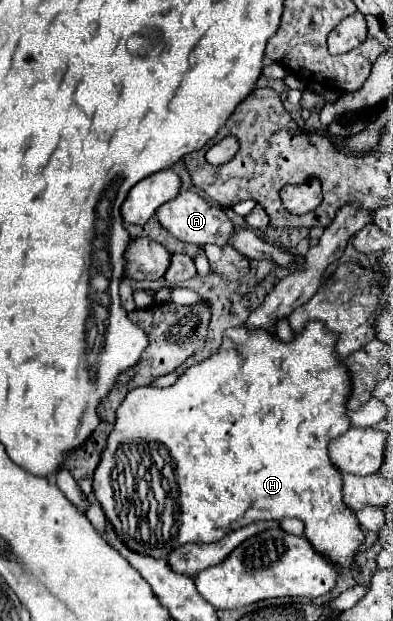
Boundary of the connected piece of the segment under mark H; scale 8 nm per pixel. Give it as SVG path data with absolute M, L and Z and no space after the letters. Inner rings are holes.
M311 320L309 324L305 324L305 328L301 332L295 332L293 340L289 340L289 342L283 342L279 336L269 336L269 332L261 332L261 328L257 328L257 332L249 332L249 328L245 328L245 324L243 324L243 326L225 330L221 348L207 360L187 368L173 386L169 386L169 388L143 386L143 388L129 390L123 404L117 410L119 418L115 422L113 432L107 436L107 446L101 452L101 462L97 464L95 474L93 474L93 492L95 492L97 500L101 502L105 516L111 520L117 536L135 552L141 552L141 554L147 554L153 558L167 558L167 554L171 550L175 550L177 546L183 546L187 542L221 540L227 532L243 528L247 524L289 516L289 518L299 518L305 522L305 538L313 544L313 548L317 552L321 552L323 556L327 556L329 560L339 564L343 570L351 568L353 556L359 550L359 546L363 544L363 534L361 534L355 514L349 512L349 508L345 508L345 502L341 500L341 476L343 474L339 474L337 468L333 468L333 462L329 460L329 452L327 452L327 442L335 436L341 436L349 428L349 416L347 416L349 372L345 372L343 360L337 356L337 352L333 352L335 342L337 342L337 334L325 332L325 324L319 324L319 320ZM147 442L161 442L163 446L167 446L171 452L171 458L175 462L175 478L177 478L177 486L179 486L179 498L177 496L165 498L165 504L157 502L151 484L145 480L143 474L139 474L139 468L145 468L145 464L143 464L145 458L149 462Z

